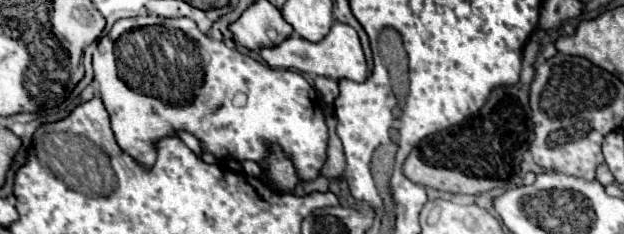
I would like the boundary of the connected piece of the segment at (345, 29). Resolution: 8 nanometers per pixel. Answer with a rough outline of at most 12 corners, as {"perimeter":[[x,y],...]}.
{"perimeter":[[335,22],[319,42],[297,34],[259,48],[271,68],[363,82],[357,32]]}

